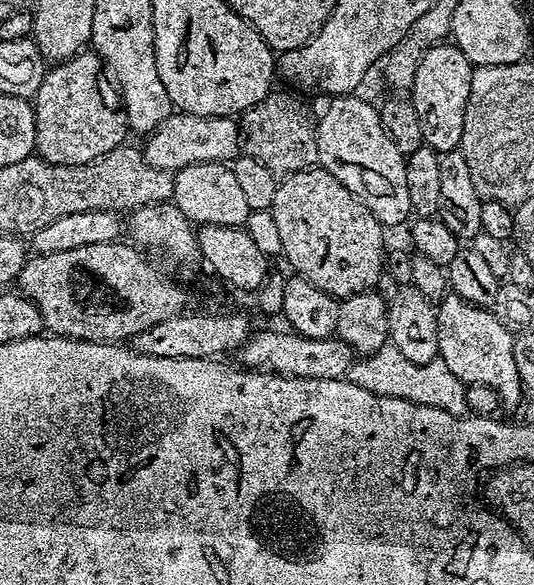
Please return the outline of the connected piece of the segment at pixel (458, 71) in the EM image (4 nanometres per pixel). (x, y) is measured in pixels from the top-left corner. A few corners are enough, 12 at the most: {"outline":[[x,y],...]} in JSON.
{"outline":[[447,41],[420,61],[408,98],[425,146],[457,151],[474,64]]}

